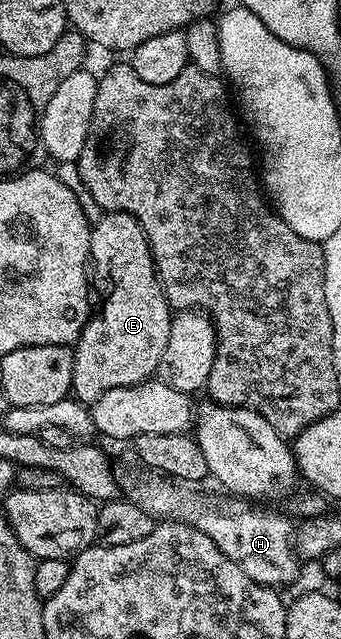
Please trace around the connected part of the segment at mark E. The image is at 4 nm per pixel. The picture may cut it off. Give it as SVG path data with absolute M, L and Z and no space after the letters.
M112 210L102 217L91 228L89 259L89 282L97 295L97 309L87 319L85 328L79 333L78 342L73 346L71 388L74 397L84 404L96 402L113 388L137 386L150 379L161 360L161 352L165 352L165 344L169 344L169 328L173 317L141 224L126 210Z

